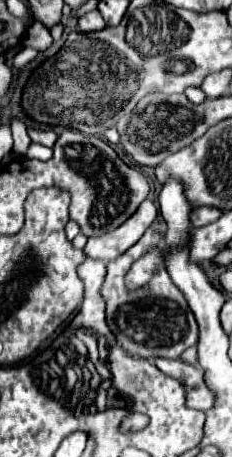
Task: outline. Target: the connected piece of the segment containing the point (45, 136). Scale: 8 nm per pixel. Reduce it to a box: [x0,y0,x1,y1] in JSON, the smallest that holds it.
[29,129,57,147]

